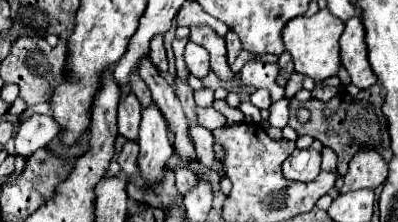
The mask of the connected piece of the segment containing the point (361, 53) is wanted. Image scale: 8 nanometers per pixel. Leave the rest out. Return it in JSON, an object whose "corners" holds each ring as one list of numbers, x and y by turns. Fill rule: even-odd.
{"corners":[[361,17,349,19,341,35,341,63,351,75,351,83,359,89,369,89,377,83,377,75,369,67,367,43,363,39,363,21]]}

